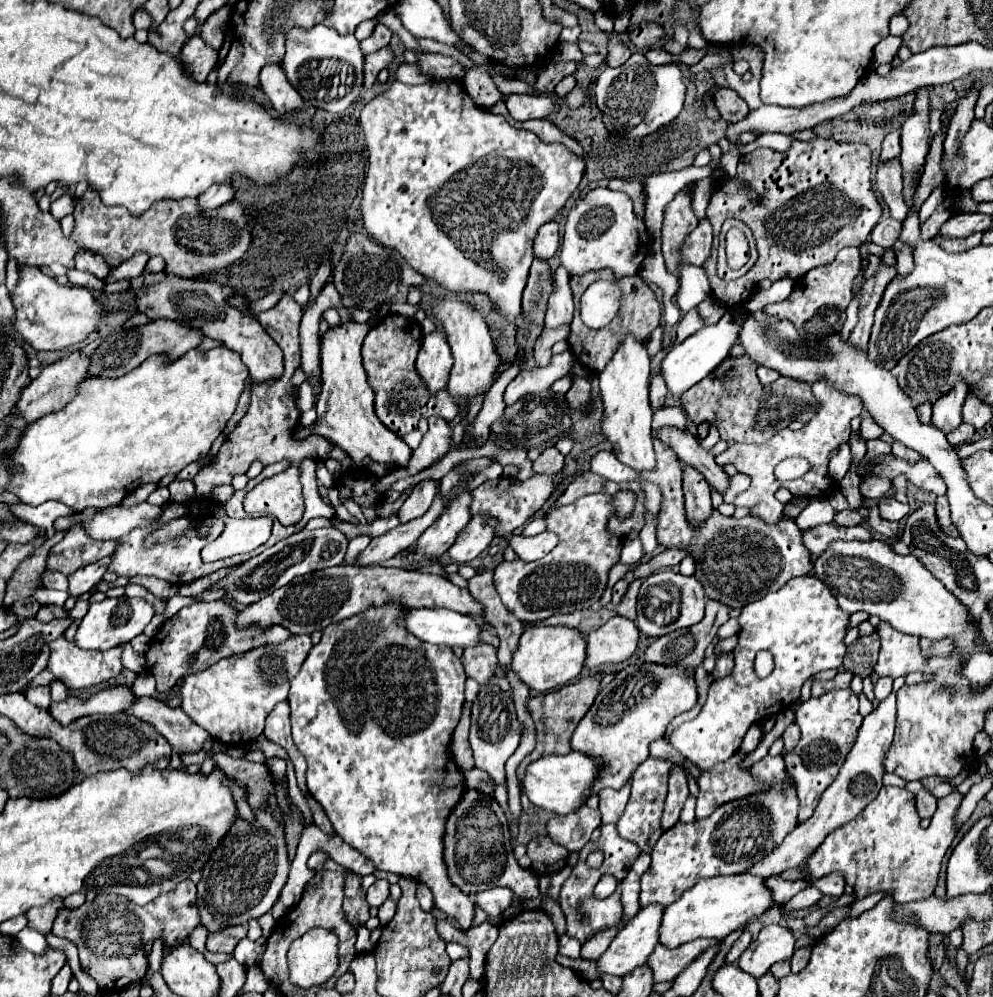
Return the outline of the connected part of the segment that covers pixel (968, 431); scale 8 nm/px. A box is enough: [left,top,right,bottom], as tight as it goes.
[947,423,975,445]

